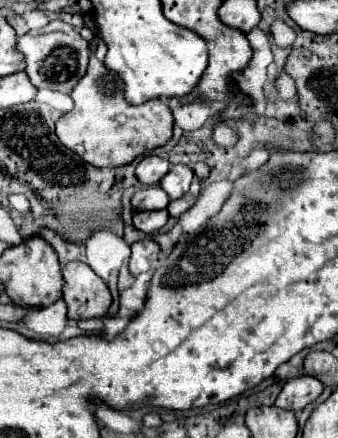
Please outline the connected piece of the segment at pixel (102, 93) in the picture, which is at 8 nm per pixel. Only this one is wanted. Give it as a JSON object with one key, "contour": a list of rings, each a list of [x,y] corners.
{"contour":[[[92,56],[84,78],[72,90],[74,110],[56,122],[56,136],[60,142],[76,152],[84,162],[106,168],[124,166],[142,156],[142,146],[154,150],[172,138],[172,112],[160,100],[150,100],[140,106],[130,106],[122,96],[122,82],[110,74],[106,66]]]}

